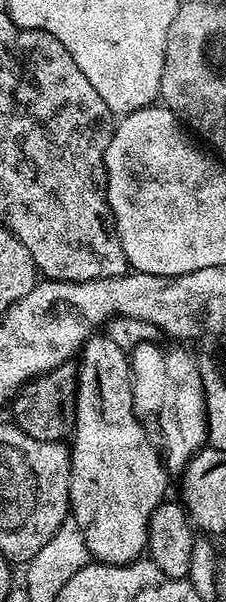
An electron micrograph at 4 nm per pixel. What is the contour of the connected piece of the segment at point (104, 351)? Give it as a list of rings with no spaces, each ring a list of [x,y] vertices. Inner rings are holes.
[[[95,334],[82,345],[81,356],[74,444],[69,445],[70,511],[97,563],[131,564],[147,551],[150,519],[167,499],[168,473],[134,406],[134,382],[127,378],[131,375],[127,349],[116,346],[110,336]],[[118,391],[122,397],[109,396],[109,392]]]

